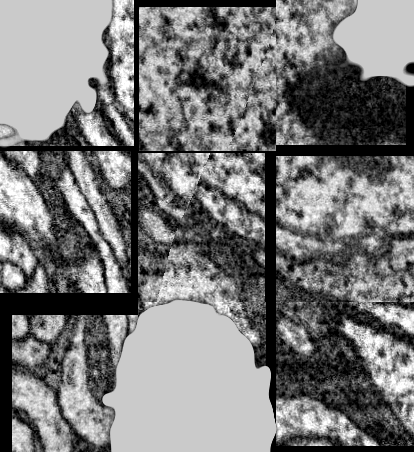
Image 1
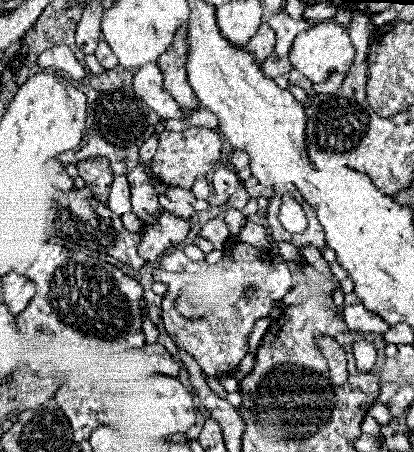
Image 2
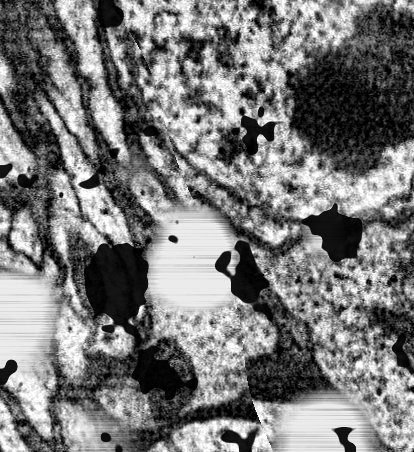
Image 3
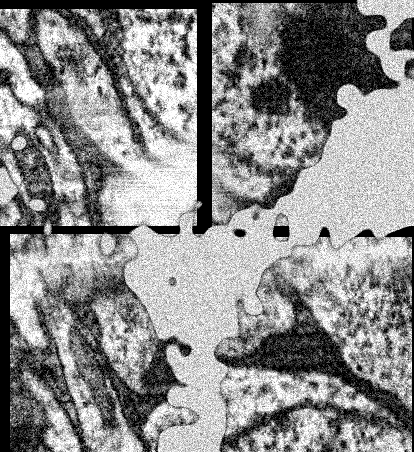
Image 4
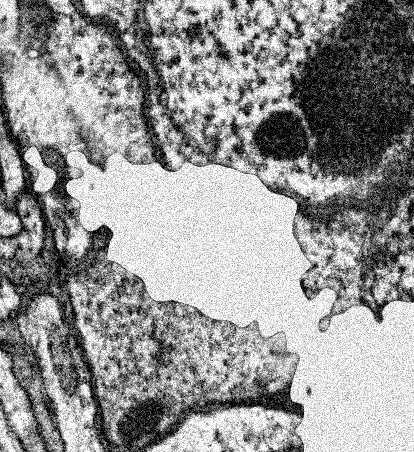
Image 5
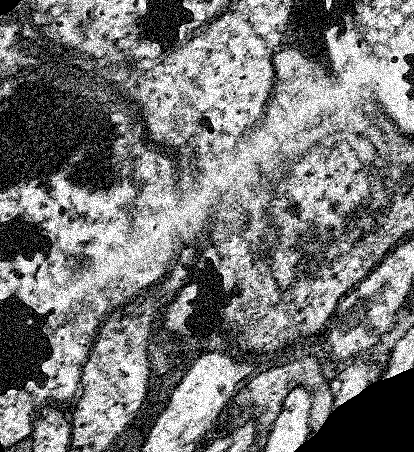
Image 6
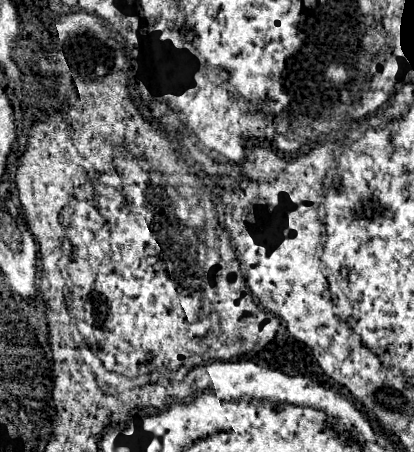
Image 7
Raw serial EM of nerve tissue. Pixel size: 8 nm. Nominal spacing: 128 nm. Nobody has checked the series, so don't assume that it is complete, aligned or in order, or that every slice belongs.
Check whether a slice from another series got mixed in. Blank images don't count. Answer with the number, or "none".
2

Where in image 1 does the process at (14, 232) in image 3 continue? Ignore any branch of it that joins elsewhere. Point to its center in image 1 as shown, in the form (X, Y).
(14, 249)

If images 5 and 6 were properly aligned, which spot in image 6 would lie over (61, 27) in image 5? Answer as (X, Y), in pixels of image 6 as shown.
(113, 406)

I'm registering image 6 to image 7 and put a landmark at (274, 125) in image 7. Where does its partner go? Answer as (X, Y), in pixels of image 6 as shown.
(112, 153)

